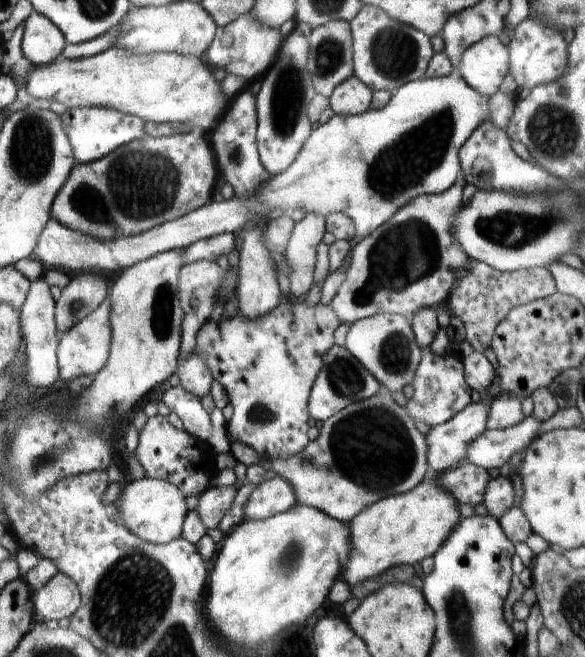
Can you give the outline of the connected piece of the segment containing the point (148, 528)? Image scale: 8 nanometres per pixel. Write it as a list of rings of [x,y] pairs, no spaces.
[[[143,478],[135,482],[127,480],[125,494],[121,496],[121,500],[117,500],[117,504],[125,514],[129,528],[147,542],[171,544],[173,540],[179,540],[185,532],[185,524],[189,516],[187,494],[169,480],[155,480],[155,478]]]

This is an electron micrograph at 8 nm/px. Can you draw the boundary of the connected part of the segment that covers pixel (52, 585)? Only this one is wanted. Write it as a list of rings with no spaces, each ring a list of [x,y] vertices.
[[[59,572],[45,588],[33,594],[37,608],[37,622],[43,624],[47,620],[61,620],[75,616],[83,604],[83,594],[79,584],[69,576]]]

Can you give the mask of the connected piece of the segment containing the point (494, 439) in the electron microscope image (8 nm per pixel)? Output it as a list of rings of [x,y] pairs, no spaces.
[[[527,416],[515,428],[505,430],[485,430],[467,452],[467,462],[475,464],[483,470],[501,468],[515,452],[523,452],[537,438],[541,420],[535,416]]]

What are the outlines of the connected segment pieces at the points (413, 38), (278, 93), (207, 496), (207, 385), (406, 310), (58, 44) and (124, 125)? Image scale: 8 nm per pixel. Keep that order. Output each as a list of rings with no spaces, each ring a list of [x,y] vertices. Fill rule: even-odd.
[[[361,6],[351,24],[353,36],[353,76],[373,92],[395,92],[403,84],[417,82],[425,76],[433,58],[427,34],[407,24],[387,18],[387,14],[375,6]]]
[[[295,28],[285,42],[285,50],[279,62],[271,66],[271,70],[263,76],[261,92],[257,94],[257,110],[259,110],[259,152],[263,164],[269,168],[273,176],[287,172],[313,134],[313,122],[309,118],[309,104],[317,94],[315,82],[309,74],[311,60],[311,40],[299,28]]]
[[[241,484],[209,488],[205,494],[199,496],[197,510],[201,510],[201,518],[207,528],[217,528],[219,522],[225,518],[225,514],[231,512],[233,500],[239,494],[239,488]]]
[[[197,348],[195,352],[185,360],[181,356],[179,360],[179,378],[181,378],[181,388],[195,394],[197,398],[203,398],[207,394],[213,392],[213,384],[215,384],[215,376],[213,376],[213,370],[205,364],[205,360],[197,354]]]
[[[457,178],[457,182],[443,194],[437,196],[419,196],[405,204],[391,220],[383,222],[381,228],[375,228],[371,234],[367,234],[357,246],[351,250],[349,266],[345,272],[345,282],[337,290],[335,298],[331,300],[331,310],[337,314],[341,324],[353,324],[357,320],[371,318],[375,314],[397,314],[407,316],[415,314],[417,310],[435,308],[439,302],[445,306],[445,300],[449,298],[453,286],[455,286],[455,274],[459,270],[469,270],[469,254],[463,252],[459,240],[453,236],[453,218],[463,208],[461,204],[461,190],[463,190],[463,178]]]
[[[33,12],[31,18],[25,22],[25,34],[23,34],[23,56],[33,64],[33,66],[49,66],[63,52],[67,50],[69,42],[63,30],[49,20],[41,12]]]
[[[71,108],[61,118],[67,134],[71,136],[79,164],[95,164],[97,160],[111,156],[119,148],[147,136],[147,122],[141,116],[131,116],[113,108]]]

